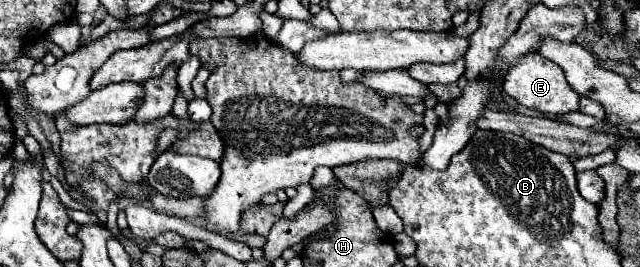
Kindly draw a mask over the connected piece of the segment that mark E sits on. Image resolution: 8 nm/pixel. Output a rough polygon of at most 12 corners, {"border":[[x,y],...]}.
{"border":[[539,52],[507,72],[503,90],[543,114],[579,110],[563,70]]}

